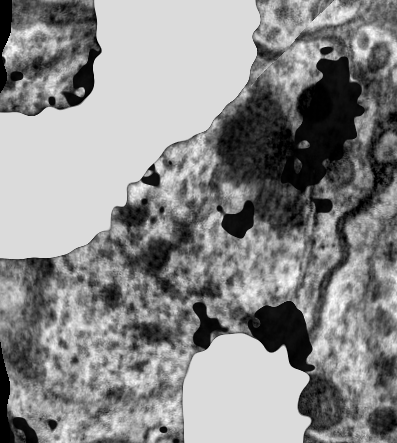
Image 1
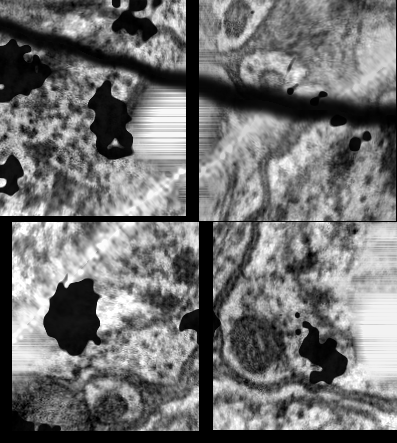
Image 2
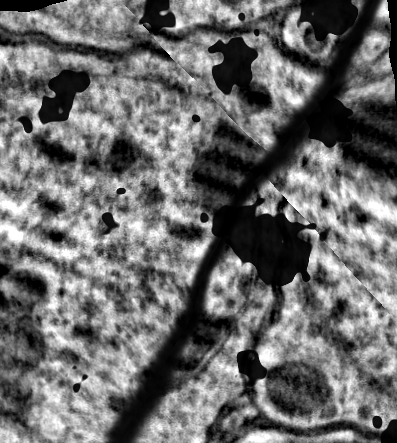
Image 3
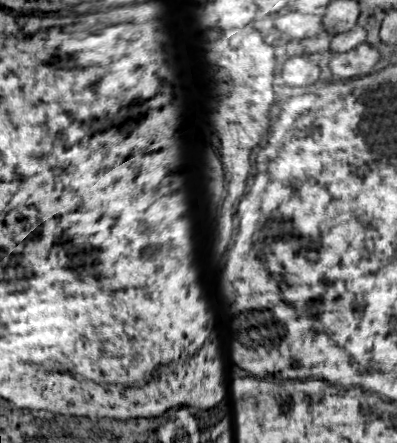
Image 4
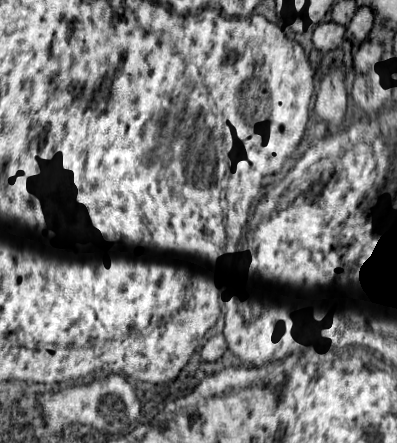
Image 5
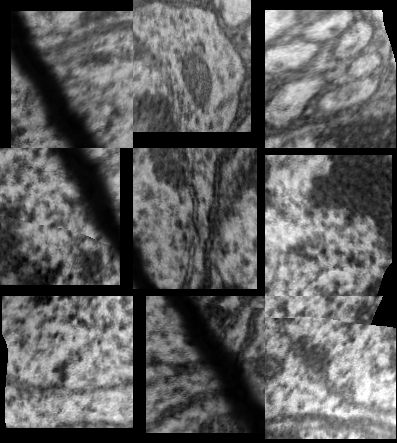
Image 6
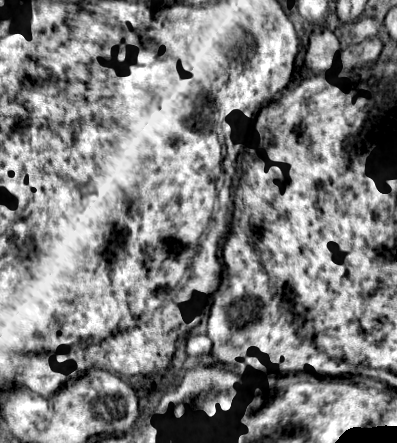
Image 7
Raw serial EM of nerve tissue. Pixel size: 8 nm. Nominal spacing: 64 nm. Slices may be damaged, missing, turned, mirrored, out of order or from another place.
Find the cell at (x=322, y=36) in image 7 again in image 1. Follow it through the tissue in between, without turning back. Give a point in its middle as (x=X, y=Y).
(x=390, y=148)

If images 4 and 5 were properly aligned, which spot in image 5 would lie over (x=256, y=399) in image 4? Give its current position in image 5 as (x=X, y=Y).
(x=247, y=391)

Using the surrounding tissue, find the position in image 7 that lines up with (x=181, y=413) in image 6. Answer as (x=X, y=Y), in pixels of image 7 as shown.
(x=73, y=388)

